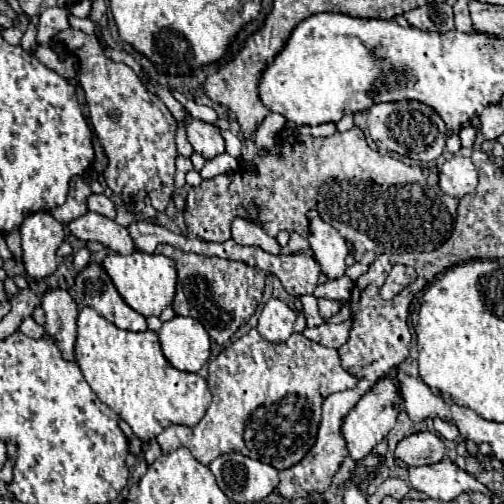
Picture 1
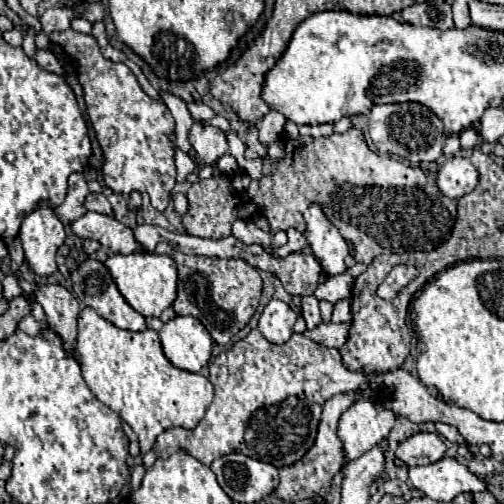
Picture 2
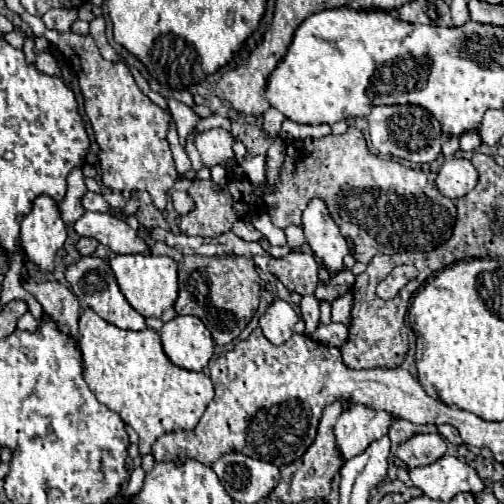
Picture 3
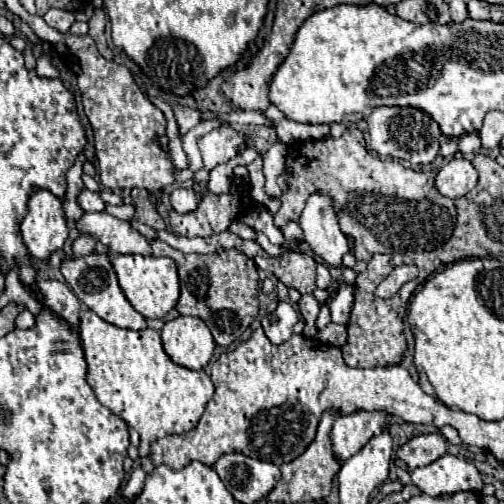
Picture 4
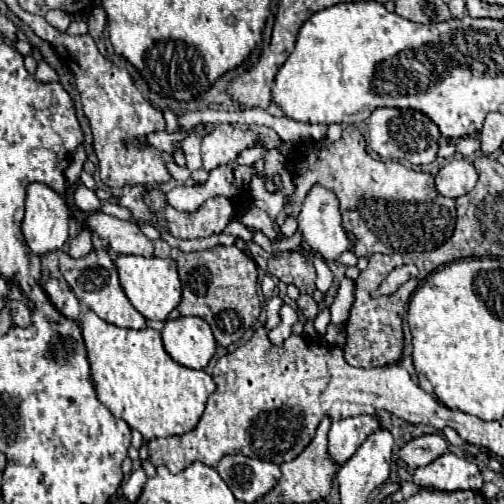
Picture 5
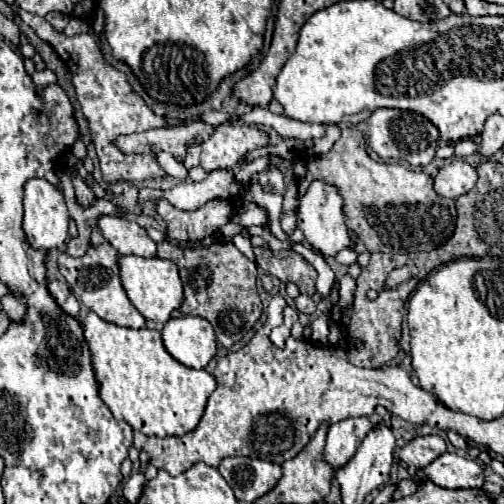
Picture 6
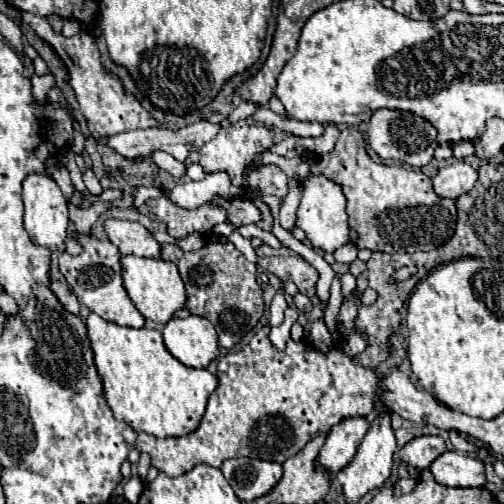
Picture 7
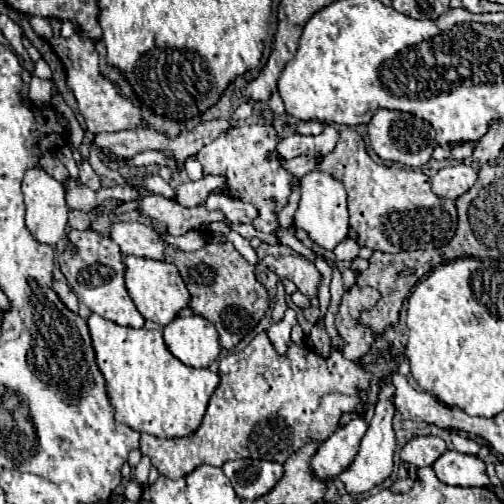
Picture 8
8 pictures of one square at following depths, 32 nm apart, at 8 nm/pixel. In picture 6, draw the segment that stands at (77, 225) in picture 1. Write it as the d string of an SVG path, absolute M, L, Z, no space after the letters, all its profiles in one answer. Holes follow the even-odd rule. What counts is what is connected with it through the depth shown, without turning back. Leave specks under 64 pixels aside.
M98 216L96 226L106 242L118 250L118 254L136 254L144 258L156 256L156 242L150 240L144 228L136 222L116 216Z

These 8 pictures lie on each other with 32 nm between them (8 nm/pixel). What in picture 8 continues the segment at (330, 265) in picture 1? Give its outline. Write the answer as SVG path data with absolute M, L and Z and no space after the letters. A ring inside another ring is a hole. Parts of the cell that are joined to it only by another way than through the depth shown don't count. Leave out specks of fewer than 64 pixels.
M310 172L300 180L300 186L302 186L302 198L296 210L294 224L306 230L316 246L324 250L334 250L340 242L348 238L348 210L346 210L346 192L342 182L334 180L330 174L324 172Z

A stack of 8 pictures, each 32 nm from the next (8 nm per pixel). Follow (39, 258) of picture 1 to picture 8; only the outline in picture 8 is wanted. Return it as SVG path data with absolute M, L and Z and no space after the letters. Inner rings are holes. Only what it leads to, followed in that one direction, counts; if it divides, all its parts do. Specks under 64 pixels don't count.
M30 168L22 180L22 192L26 204L26 228L38 242L56 248L56 244L66 236L66 224L68 224L68 206L64 200L62 186L44 170Z

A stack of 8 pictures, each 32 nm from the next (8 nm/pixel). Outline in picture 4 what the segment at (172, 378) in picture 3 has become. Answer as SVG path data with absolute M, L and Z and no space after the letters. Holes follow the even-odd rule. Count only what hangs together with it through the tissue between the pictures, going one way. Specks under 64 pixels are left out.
M86 310L80 318L80 340L88 364L86 380L90 388L106 408L140 434L140 456L150 454L150 444L158 436L192 430L214 396L210 376L204 370L196 372L174 364L162 348L160 332L152 328L142 332L122 330Z

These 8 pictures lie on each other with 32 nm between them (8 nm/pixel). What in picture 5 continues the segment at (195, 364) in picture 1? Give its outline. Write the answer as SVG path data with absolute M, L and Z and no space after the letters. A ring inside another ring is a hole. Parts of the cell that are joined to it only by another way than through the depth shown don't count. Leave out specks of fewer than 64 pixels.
M196 316L166 320L162 328L162 342L174 362L194 370L206 368L216 350L210 326Z

